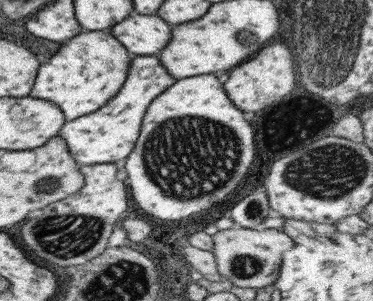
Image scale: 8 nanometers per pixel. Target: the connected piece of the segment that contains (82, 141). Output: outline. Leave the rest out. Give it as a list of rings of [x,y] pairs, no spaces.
[[[134,57],[128,67],[126,81],[116,93],[116,97],[112,97],[112,101],[100,107],[100,111],[96,110],[90,115],[64,123],[58,130],[58,135],[79,165],[93,166],[124,159],[134,147],[140,129],[140,119],[148,103],[170,85],[172,85],[172,77],[164,71],[158,57]]]

